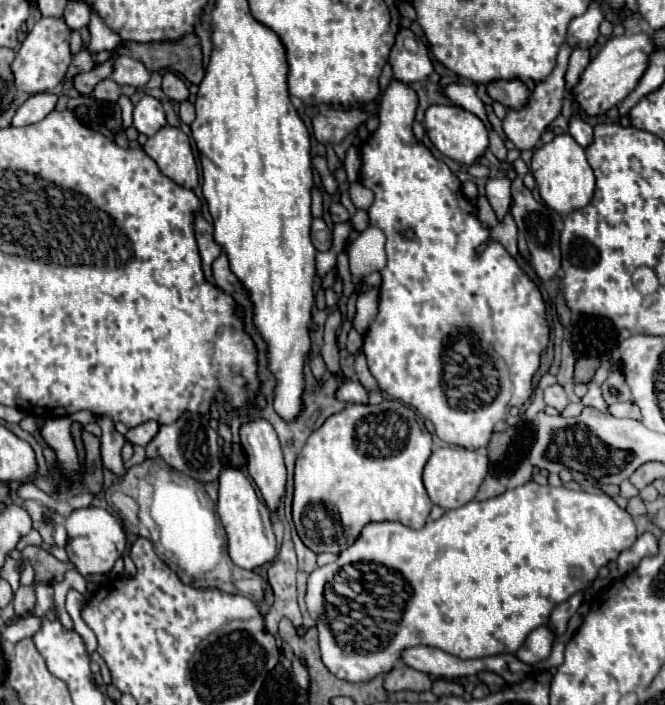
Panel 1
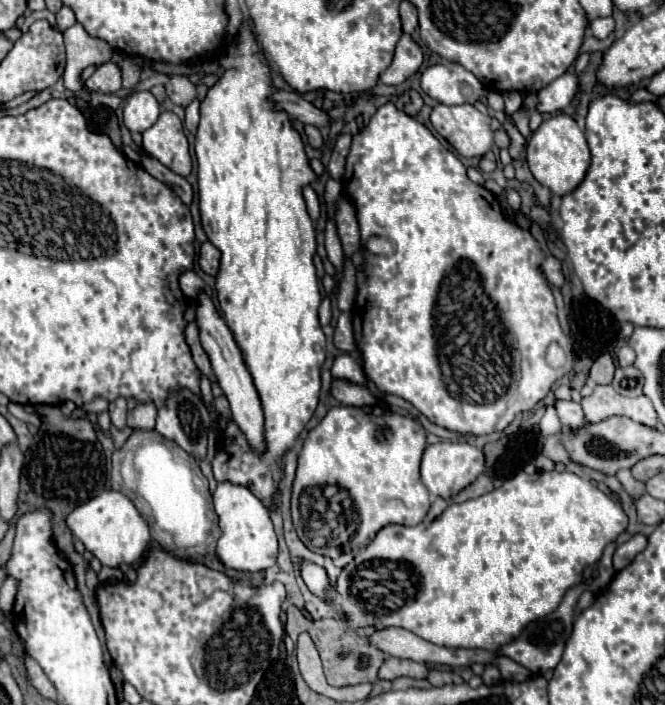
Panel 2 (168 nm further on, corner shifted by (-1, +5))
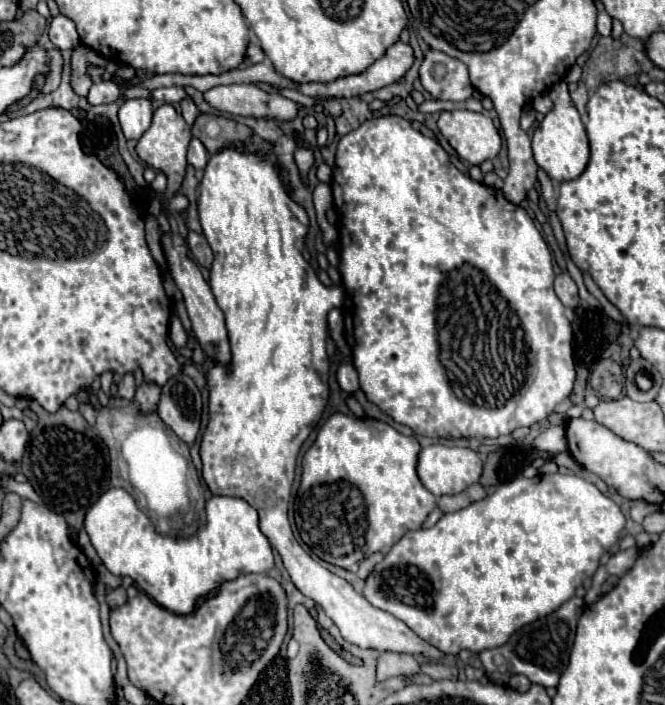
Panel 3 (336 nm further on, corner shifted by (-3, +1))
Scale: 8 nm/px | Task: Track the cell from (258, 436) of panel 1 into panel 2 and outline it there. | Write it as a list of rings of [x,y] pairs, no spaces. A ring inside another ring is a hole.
[[[200,292],[198,294],[198,308],[196,308],[196,320],[198,320],[198,326],[200,326],[200,340],[202,340],[202,346],[206,350],[206,354],[210,356],[210,362],[212,362],[212,368],[214,368],[214,374],[218,378],[218,384],[220,388],[224,390],[228,402],[230,402],[230,410],[232,410],[232,418],[234,422],[238,424],[238,428],[242,430],[242,434],[246,436],[250,448],[260,456],[266,452],[266,438],[264,438],[264,410],[262,410],[262,402],[260,402],[260,396],[256,392],[256,386],[252,382],[252,376],[250,376],[250,370],[244,362],[244,356],[242,356],[242,350],[238,348],[230,328],[226,326],[226,322],[218,316],[212,300]]]

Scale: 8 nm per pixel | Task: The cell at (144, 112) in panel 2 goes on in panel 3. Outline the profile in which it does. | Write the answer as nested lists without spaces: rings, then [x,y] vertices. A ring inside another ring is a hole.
[[[134,98],[134,100],[126,100],[120,110],[118,110],[118,120],[122,126],[122,132],[126,136],[126,140],[134,138],[138,140],[152,122],[152,106],[148,98]]]

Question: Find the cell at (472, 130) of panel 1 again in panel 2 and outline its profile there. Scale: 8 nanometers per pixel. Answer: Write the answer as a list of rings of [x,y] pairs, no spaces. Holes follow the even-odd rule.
[[[438,104],[430,114],[430,122],[434,130],[446,138],[450,146],[454,146],[456,152],[464,158],[480,158],[494,144],[490,118],[476,110],[472,104]]]

